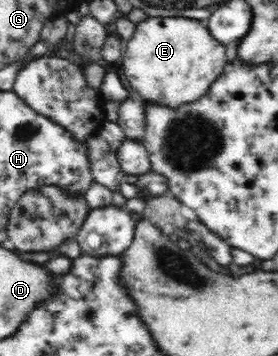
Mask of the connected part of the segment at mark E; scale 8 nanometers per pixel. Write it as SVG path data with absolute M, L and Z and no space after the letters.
M150 17L146 18L141 23L137 24L133 35L127 40L127 50L122 53L121 65L123 67L123 73L127 77L131 87L135 88L144 99L146 103L153 103L164 105L171 109L175 109L177 105L191 104L193 101L197 101L199 97L203 96L204 93L209 91L209 88L214 85L216 79L224 72L224 67L228 64L227 56L225 56L225 45L215 41L212 35L207 31L206 25L203 25L204 21L197 19L185 19L185 17Z

